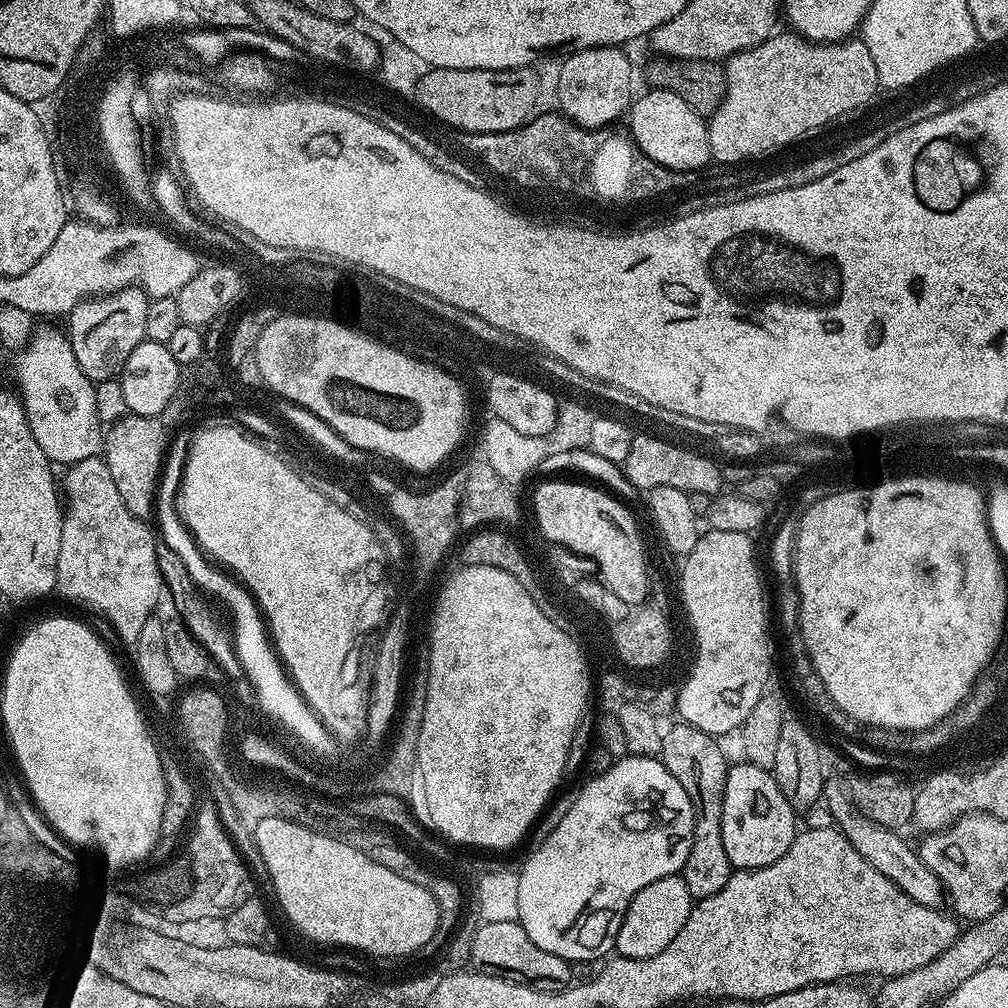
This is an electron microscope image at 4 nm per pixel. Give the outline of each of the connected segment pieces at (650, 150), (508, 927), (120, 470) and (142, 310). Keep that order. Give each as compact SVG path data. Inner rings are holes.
M652 88L645 96L637 95L627 113L626 121L632 127L630 137L646 155L662 166L683 174L691 174L695 168L712 160L705 117L698 115L678 94L670 90Z
M519 920L481 923L474 934L471 963L489 976L501 976L519 984L527 982L533 986L564 986L573 979L573 965L558 958L558 954L550 954L550 950L542 950L542 946L537 946Z
M127 414L107 429L102 440L102 459L110 470L110 478L114 478L114 486L118 486L122 502L126 502L126 510L141 518L151 517L156 507L156 490L166 463L164 433L166 427L159 416Z
M129 286L82 300L72 307L66 317L66 335L74 350L74 358L78 358L78 366L82 366L82 374L86 374L86 378L99 382L119 377L126 358L134 354L134 346L145 340L149 299L143 288Z

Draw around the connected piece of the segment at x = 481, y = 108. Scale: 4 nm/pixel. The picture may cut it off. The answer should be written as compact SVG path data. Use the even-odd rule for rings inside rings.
M535 67L527 68L507 68L506 70L482 70L481 68L430 68L429 73L420 78L414 93L414 100L417 100L430 115L436 120L441 120L440 124L449 128L456 128L460 132L506 132L514 131L516 128L524 126L533 115L532 110L536 106L538 94L540 92L540 82L536 78Z

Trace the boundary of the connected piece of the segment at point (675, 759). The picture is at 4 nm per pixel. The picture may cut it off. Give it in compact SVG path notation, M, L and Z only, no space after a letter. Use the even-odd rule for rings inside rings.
M676 722L672 729L669 727L665 731L658 759L664 763L666 770L670 770L670 774L674 774L674 778L678 778L678 782L682 782L686 794L692 800L692 807L696 809L694 842L690 850L690 858L684 863L682 875L693 901L705 900L718 894L722 890L722 886L726 886L726 882L732 877L734 871L730 858L726 858L726 846L722 846L722 802L730 765L728 759L722 754L717 737L698 730L693 724L683 722Z

